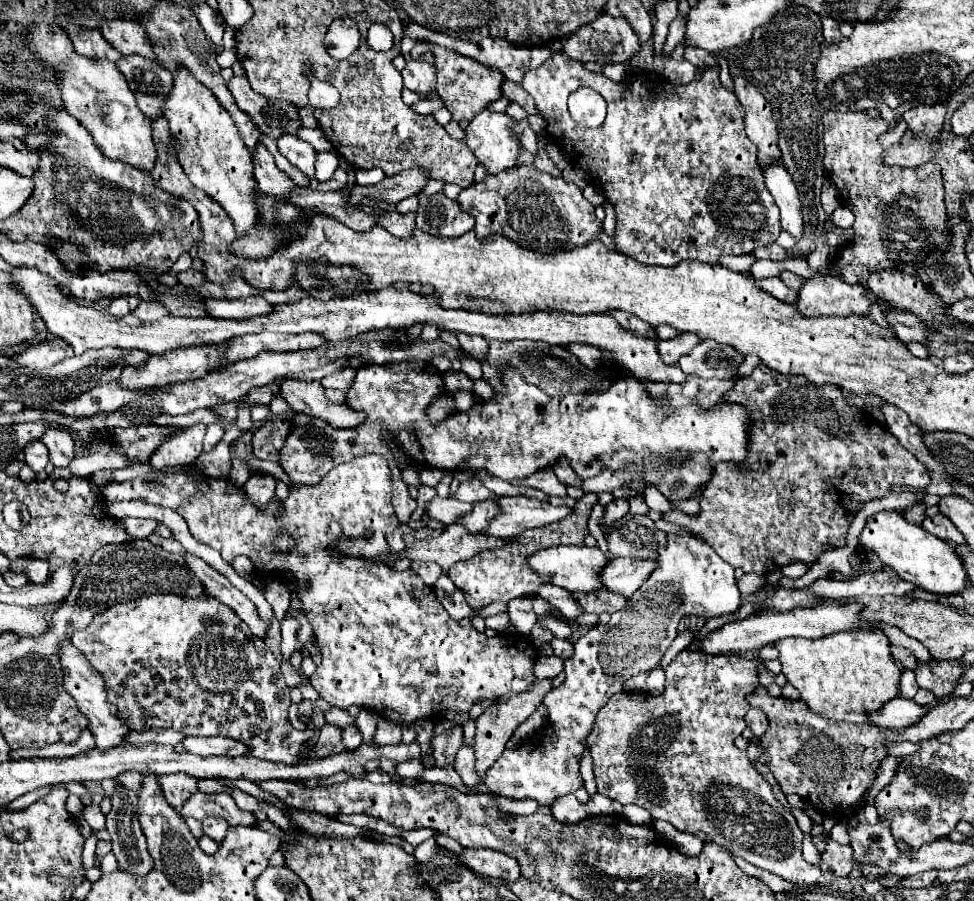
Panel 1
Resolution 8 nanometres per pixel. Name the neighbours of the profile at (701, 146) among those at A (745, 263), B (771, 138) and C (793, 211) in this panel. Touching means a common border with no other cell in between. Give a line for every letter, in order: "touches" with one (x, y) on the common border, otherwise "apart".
A: touches (733, 255)
B: touches (745, 131)
C: touches (773, 199)

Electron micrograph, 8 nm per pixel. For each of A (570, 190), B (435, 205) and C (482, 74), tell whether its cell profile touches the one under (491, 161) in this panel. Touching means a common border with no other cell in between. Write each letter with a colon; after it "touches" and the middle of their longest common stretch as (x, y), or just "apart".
A: touches (502, 171)
B: apart
C: touches (477, 113)

